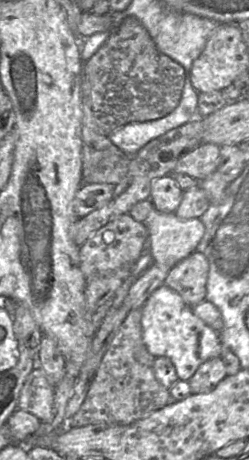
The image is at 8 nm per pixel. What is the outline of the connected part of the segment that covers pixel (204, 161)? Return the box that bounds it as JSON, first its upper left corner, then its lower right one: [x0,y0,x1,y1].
[171,143,220,182]

